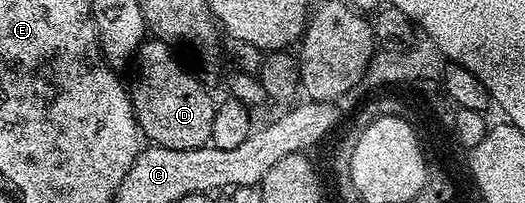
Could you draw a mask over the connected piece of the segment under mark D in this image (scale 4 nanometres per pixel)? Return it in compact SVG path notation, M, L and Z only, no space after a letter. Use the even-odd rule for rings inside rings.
M145 40L140 43L138 62L140 58L140 75L136 78L136 87L131 87L132 113L136 115L136 125L141 135L151 145L175 150L193 150L199 146L211 143L211 128L214 125L214 116L217 103L212 102L203 81L177 55L171 46L159 40Z

